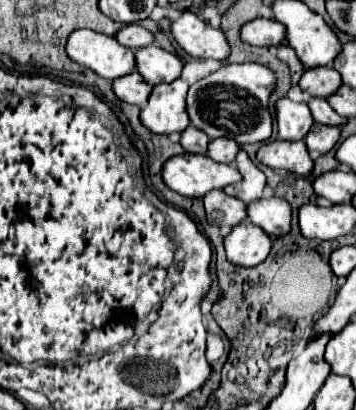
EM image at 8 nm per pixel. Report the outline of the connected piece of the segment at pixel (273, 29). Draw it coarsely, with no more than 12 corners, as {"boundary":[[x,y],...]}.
{"boundary":[[257,18],[241,28],[251,46],[281,46],[285,26],[273,18]]}

